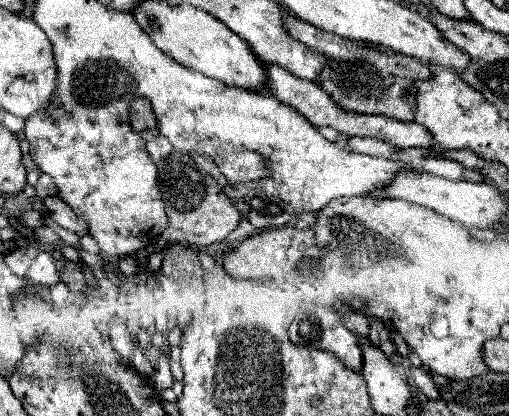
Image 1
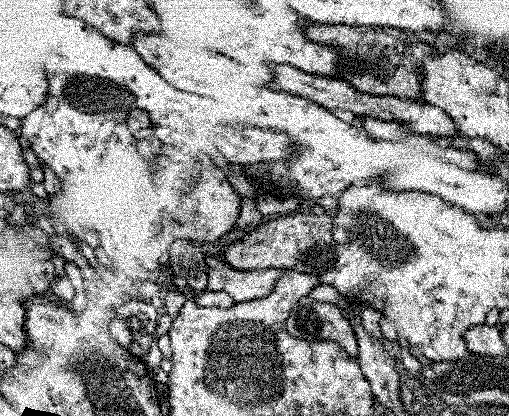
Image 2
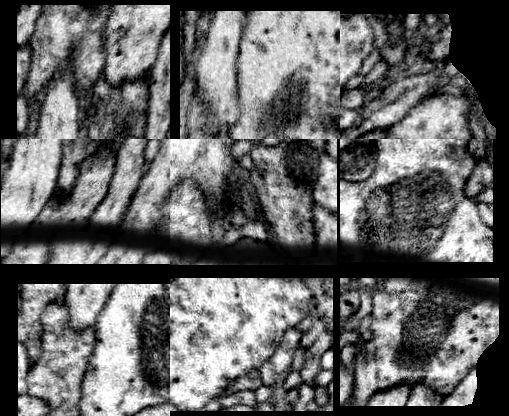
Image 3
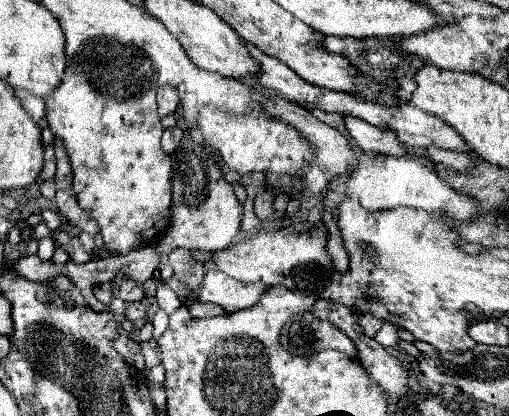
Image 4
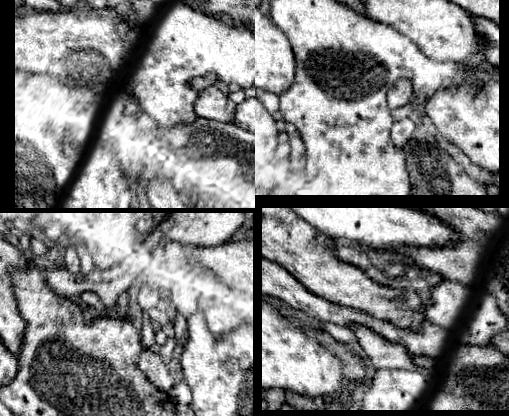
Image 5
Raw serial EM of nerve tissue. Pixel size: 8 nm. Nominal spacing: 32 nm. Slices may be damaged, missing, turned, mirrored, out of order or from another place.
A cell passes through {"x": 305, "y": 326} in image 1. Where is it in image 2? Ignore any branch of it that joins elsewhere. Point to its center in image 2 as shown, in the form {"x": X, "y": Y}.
{"x": 311, "y": 320}

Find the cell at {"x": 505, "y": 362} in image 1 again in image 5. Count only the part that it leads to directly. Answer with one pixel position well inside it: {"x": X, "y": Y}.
{"x": 215, "y": 105}

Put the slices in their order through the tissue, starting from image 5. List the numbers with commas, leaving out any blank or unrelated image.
5, 4, 3, 2, 1

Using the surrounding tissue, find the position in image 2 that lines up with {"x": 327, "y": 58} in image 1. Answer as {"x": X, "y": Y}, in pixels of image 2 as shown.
{"x": 336, "y": 50}

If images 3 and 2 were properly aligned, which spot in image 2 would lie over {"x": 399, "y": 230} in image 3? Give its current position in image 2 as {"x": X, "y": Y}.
{"x": 232, "y": 355}

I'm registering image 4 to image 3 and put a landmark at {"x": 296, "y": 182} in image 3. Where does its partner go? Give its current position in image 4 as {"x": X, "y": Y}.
{"x": 293, "y": 271}

